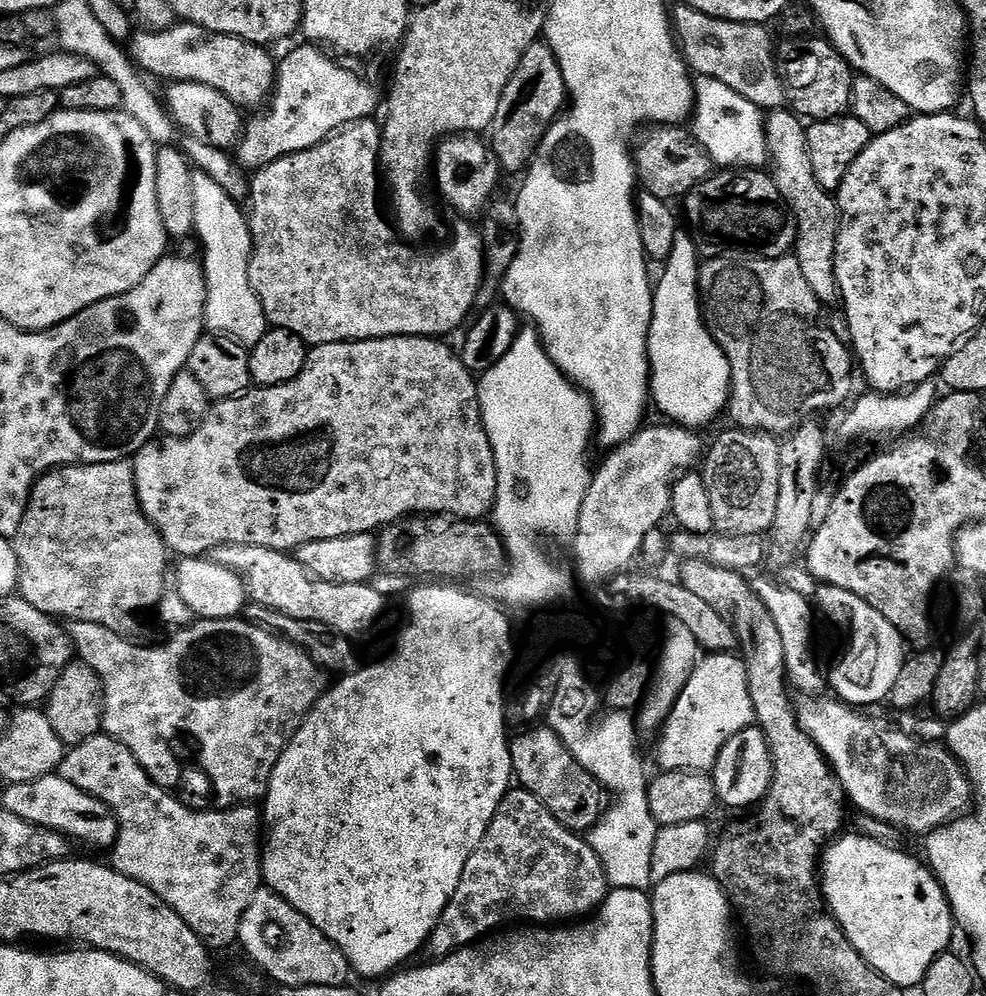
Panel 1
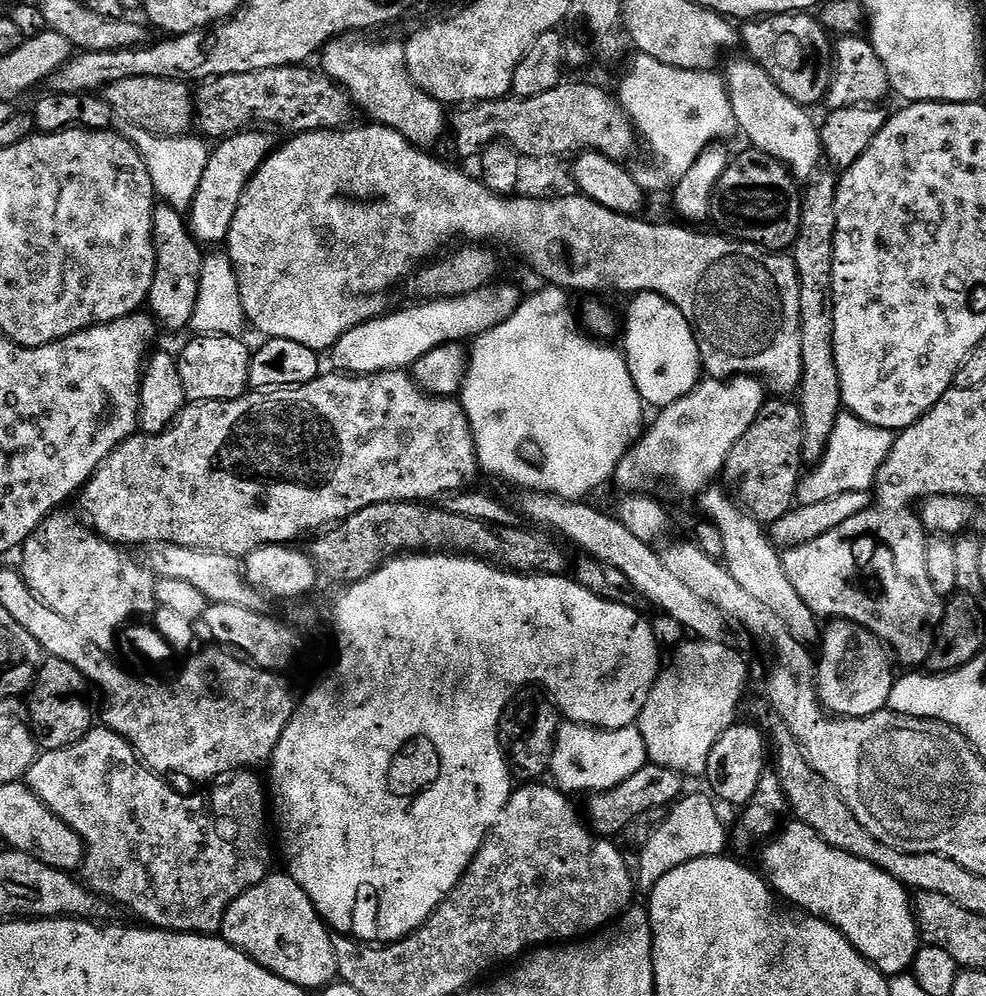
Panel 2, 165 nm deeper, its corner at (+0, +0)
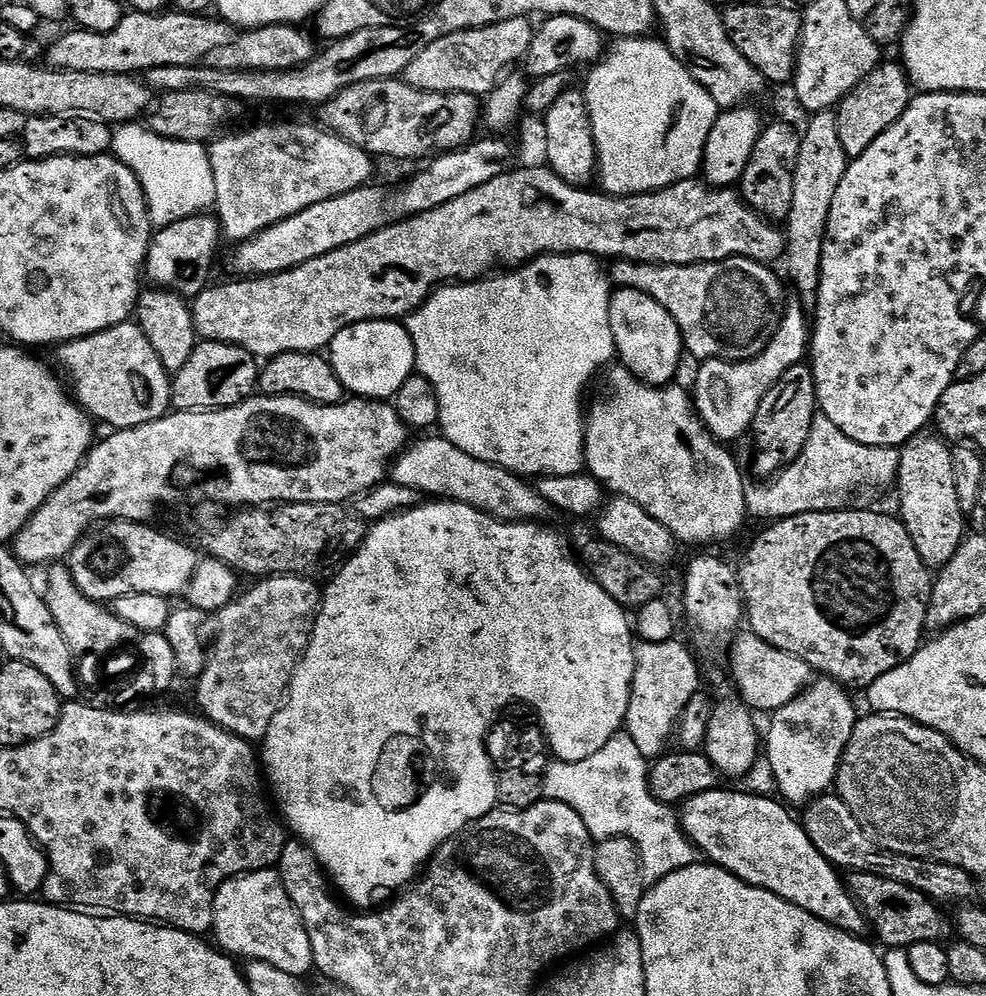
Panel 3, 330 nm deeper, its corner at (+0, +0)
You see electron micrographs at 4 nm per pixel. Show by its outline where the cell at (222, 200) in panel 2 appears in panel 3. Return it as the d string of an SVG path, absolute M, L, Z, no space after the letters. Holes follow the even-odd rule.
M196 213L184 219L169 221L153 235L148 248L145 275L153 285L167 288L187 300L195 299L209 287L210 270L216 258L222 229L219 219L209 213Z

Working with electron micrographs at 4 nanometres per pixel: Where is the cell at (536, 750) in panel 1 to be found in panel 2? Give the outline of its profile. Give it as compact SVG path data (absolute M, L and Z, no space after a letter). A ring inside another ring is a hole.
M648 762L644 768L627 777L626 782L622 782L618 787L605 792L593 792L587 797L587 827L591 828L597 836L619 837L624 829L630 826L630 822L634 822L634 818L646 814L651 808L664 810L675 804L685 791L685 789L683 790L684 784L686 784L685 777L681 776L680 773L670 770L666 766L658 766Z

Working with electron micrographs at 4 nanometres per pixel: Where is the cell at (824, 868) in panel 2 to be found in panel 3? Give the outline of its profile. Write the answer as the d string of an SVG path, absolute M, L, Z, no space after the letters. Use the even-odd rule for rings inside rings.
M724 791L698 794L694 798L685 800L682 805L684 832L701 853L711 863L719 864L721 868L734 874L742 882L755 888L765 888L767 892L772 892L778 898L814 914L822 922L838 930L853 934L863 933L866 928L864 912L856 904L856 899L849 892L848 885L842 879L838 869L816 849L814 842L810 842L803 823L797 817L795 820L783 808L785 805L779 799L776 801L768 796L751 796L748 792Z

